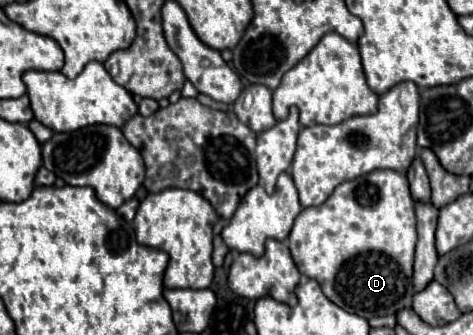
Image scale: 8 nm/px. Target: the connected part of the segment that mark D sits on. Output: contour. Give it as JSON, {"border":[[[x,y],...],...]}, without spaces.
{"border":[[[373,171],[353,181],[341,183],[323,205],[307,207],[297,215],[289,233],[289,251],[293,261],[305,277],[321,283],[321,289],[329,301],[349,313],[371,319],[375,315],[395,315],[401,309],[409,309],[411,297],[415,293],[411,275],[417,243],[413,207],[415,203],[409,193],[409,183],[399,171]]]}

